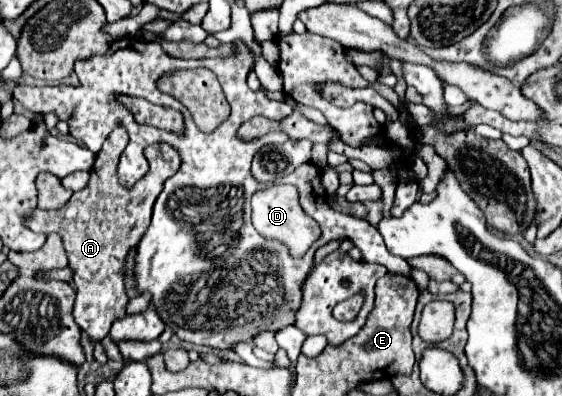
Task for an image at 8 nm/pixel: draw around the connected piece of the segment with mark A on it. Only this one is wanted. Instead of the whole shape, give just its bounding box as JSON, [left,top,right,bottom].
[24,133,180,341]

